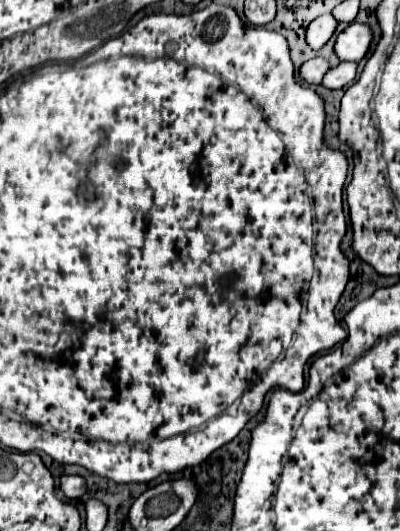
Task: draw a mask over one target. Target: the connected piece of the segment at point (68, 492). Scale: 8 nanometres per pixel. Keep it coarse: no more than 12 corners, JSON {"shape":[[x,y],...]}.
{"shape":[[62,475],[60,489],[68,499],[86,493],[80,475]]}

